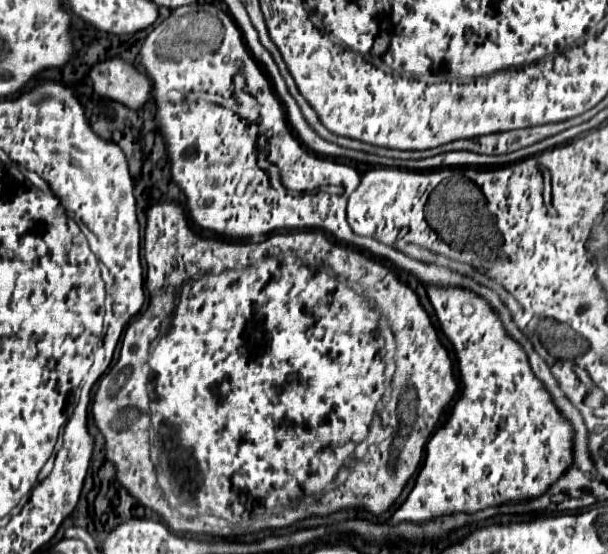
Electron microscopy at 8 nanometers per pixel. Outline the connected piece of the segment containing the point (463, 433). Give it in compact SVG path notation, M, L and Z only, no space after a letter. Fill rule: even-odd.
M427 285L427 297L439 317L445 337L453 345L455 357L459 359L463 393L455 401L443 429L437 429L427 443L425 463L417 475L415 487L405 503L391 515L391 527L401 523L423 525L453 513L473 515L487 507L541 497L573 465L573 425L557 409L547 387L533 375L525 349L505 331L497 311L481 295L465 287ZM461 309L469 309L469 313L463 315Z

